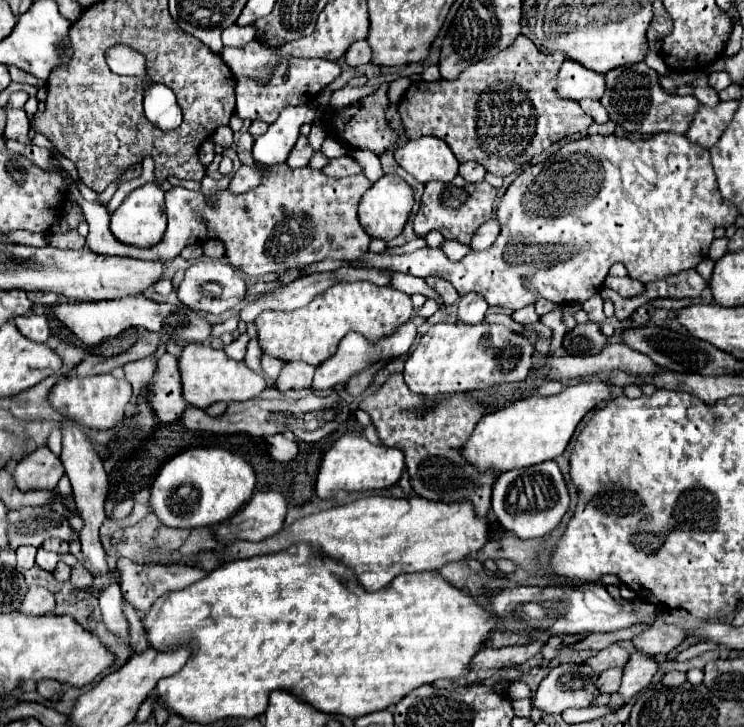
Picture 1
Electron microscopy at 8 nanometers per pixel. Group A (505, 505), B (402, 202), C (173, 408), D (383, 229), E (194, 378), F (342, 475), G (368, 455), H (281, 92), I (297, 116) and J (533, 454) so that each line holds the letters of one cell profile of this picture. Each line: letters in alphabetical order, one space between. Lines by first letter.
A
B D
C
E
F G
H
I
J

